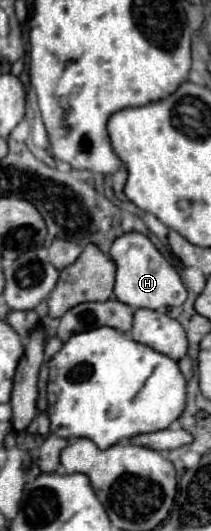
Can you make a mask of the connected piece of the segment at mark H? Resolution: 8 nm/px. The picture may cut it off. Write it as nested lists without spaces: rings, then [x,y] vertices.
[[[136,231],[120,235],[108,253],[116,263],[116,287],[114,295],[128,303],[134,309],[160,309],[160,307],[178,307],[186,301],[188,291],[178,275],[178,271],[162,257],[162,253],[154,247],[154,243]]]

